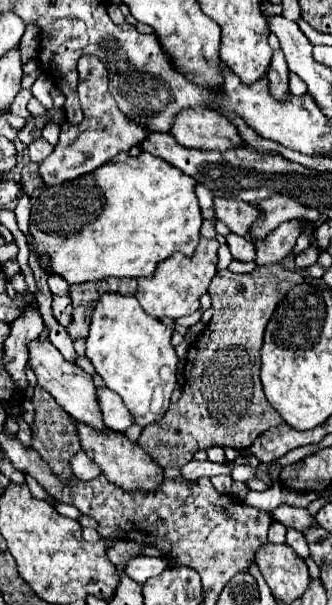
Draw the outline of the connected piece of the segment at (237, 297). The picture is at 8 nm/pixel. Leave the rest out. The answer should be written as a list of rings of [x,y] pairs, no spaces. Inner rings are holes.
[[[270,264],[270,266],[254,268],[254,272],[250,272],[250,274],[232,274],[230,270],[218,270],[218,272],[216,272],[216,276],[212,278],[212,284],[208,286],[208,294],[210,294],[210,298],[212,298],[212,318],[210,318],[210,322],[206,324],[206,328],[202,330],[202,336],[196,336],[196,340],[194,340],[194,342],[190,344],[190,348],[188,348],[186,366],[184,366],[186,384],[182,386],[182,396],[180,396],[180,400],[178,400],[176,404],[170,404],[170,408],[166,410],[166,414],[162,416],[162,420],[158,420],[158,422],[154,422],[154,424],[148,424],[148,426],[142,430],[140,438],[138,438],[138,444],[140,444],[162,468],[182,468],[184,464],[188,464],[188,462],[194,458],[194,454],[196,454],[198,450],[208,450],[208,448],[212,448],[212,446],[222,446],[222,448],[230,446],[230,448],[234,448],[234,450],[246,450],[246,448],[252,446],[252,442],[254,442],[262,432],[266,432],[266,430],[270,430],[270,428],[274,428],[274,426],[284,424],[282,416],[268,404],[268,400],[266,400],[266,396],[264,396],[264,392],[262,392],[262,382],[260,382],[260,348],[262,348],[262,338],[264,338],[266,324],[268,324],[268,320],[270,320],[274,308],[278,306],[278,302],[280,302],[296,284],[302,284],[302,282],[306,282],[306,280],[304,280],[298,272],[286,270],[286,268],[282,268],[282,264]]]

